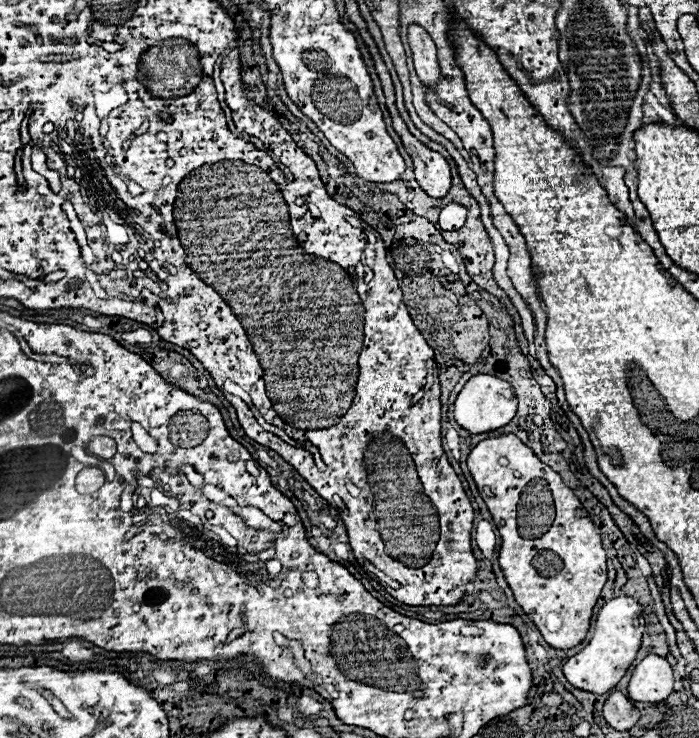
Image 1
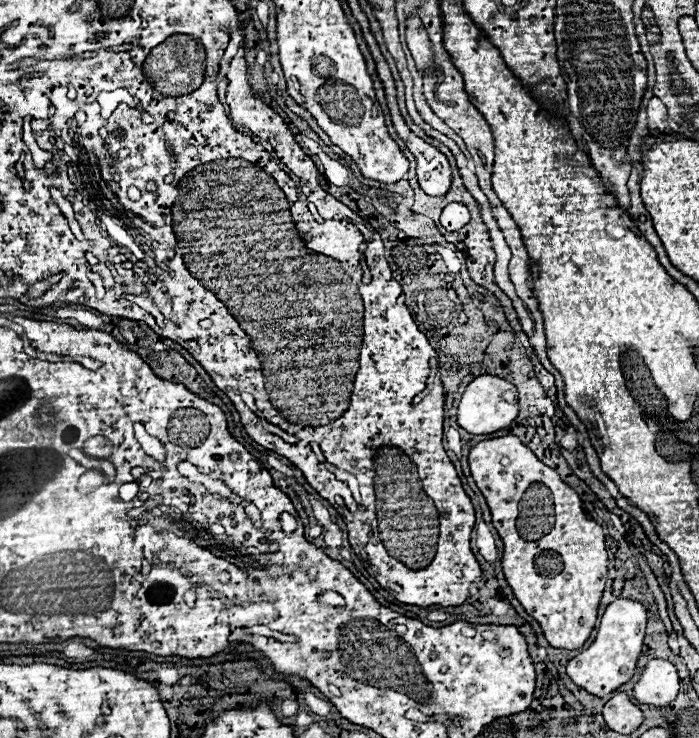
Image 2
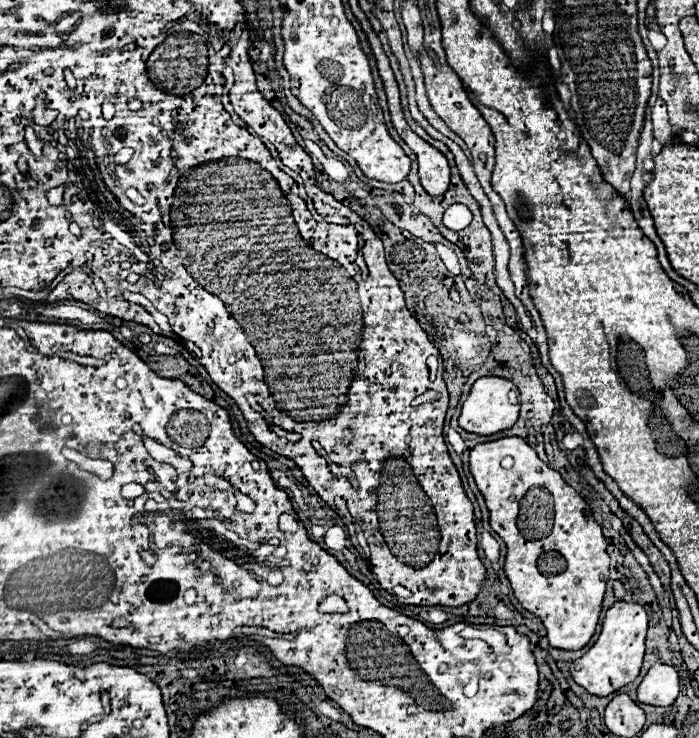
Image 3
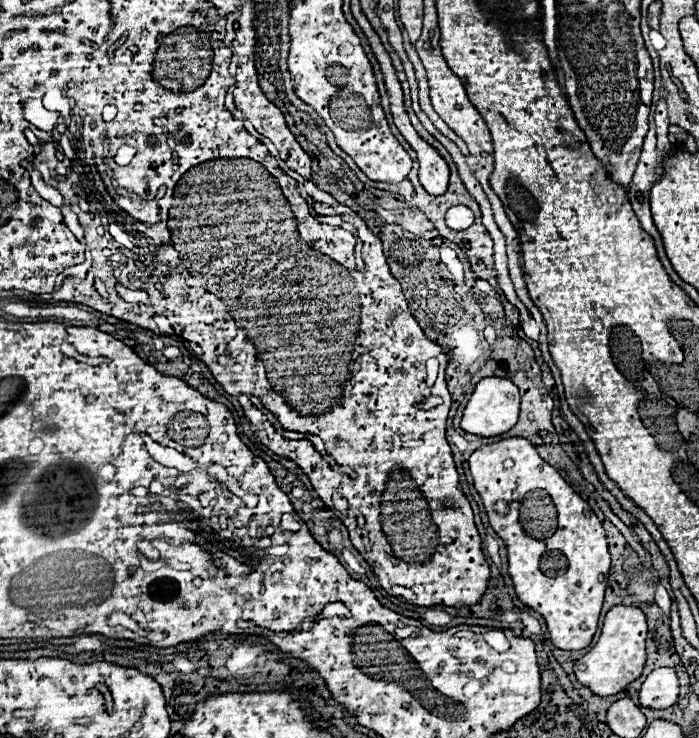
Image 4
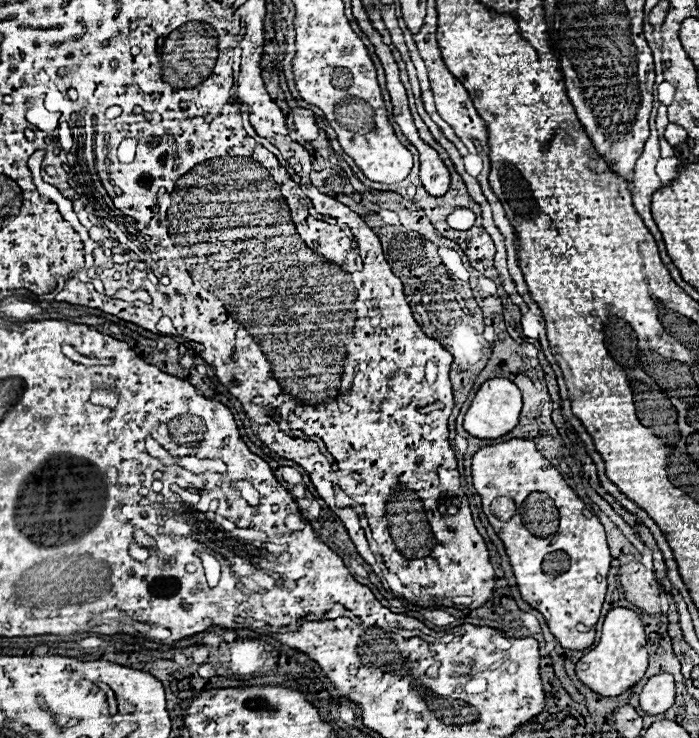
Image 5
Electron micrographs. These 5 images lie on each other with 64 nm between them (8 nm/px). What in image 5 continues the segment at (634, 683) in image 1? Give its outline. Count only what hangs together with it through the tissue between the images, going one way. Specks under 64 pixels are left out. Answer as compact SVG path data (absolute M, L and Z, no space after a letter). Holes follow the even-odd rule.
M660 672L644 684L640 692L640 706L648 714L662 714L674 704L674 698L674 676L670 672Z

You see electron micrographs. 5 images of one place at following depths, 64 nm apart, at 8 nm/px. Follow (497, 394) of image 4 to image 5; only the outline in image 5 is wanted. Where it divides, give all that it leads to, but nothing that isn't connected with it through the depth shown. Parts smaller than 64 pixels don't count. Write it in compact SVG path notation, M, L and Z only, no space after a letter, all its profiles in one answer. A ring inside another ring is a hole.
M490 378L478 388L468 412L464 414L464 430L476 438L500 438L518 424L520 410L522 396L516 384L508 378Z

